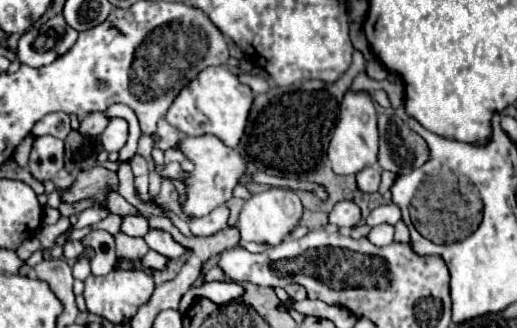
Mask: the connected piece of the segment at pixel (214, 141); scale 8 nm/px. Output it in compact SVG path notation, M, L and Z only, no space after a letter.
M201 135L201 137L183 137L177 149L193 163L193 171L187 173L181 169L179 163L167 163L161 149L151 151L151 159L155 165L155 171L163 179L181 181L185 185L185 203L183 211L187 217L203 217L209 215L217 205L223 205L233 195L233 187L239 183L241 175L245 175L245 163L241 161L241 155L235 149L225 147L217 137L213 135Z

